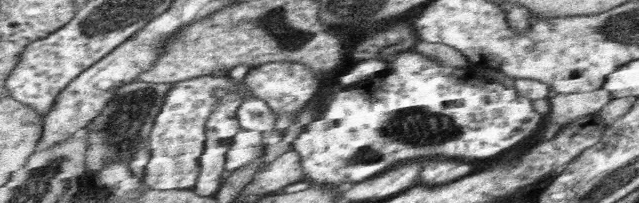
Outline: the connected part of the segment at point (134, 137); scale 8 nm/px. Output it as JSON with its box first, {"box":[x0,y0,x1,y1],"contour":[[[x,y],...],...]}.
{"box":[85,80,170,172],"contour":[[[134,80],[116,91],[116,95],[100,112],[100,116],[87,126],[89,133],[85,160],[87,171],[100,172],[104,170],[106,164],[114,164],[114,162],[129,164],[134,154],[148,145],[154,119],[164,104],[168,89],[170,83],[156,84]]]}

